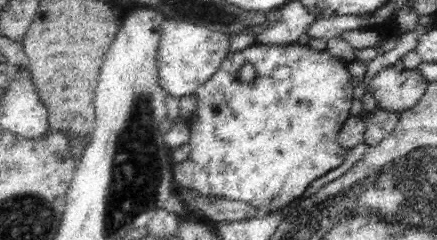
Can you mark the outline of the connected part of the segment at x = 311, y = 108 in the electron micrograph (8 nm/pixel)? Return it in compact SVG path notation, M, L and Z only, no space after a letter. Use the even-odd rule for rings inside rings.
M297 41L287 45L263 45L254 43L243 50L229 52L227 57L221 62L219 69L205 82L196 89L198 98L197 109L189 119L190 141L188 145L191 148L189 157L186 161L173 164L172 175L174 183L182 185L185 189L205 195L207 197L221 197L233 201L244 201L251 204L254 208L262 211L262 215L270 214L285 205L295 201L303 192L321 176L329 173L331 170L339 167L345 162L348 150L343 149L338 142L338 136L345 124L345 121L351 116L351 107L353 105L353 85L351 84L351 75L347 68L348 63L337 56L330 54L327 50L316 51L309 48L308 44L300 45ZM251 63L255 68L255 78L253 81L241 82L237 76L237 71L245 65Z

